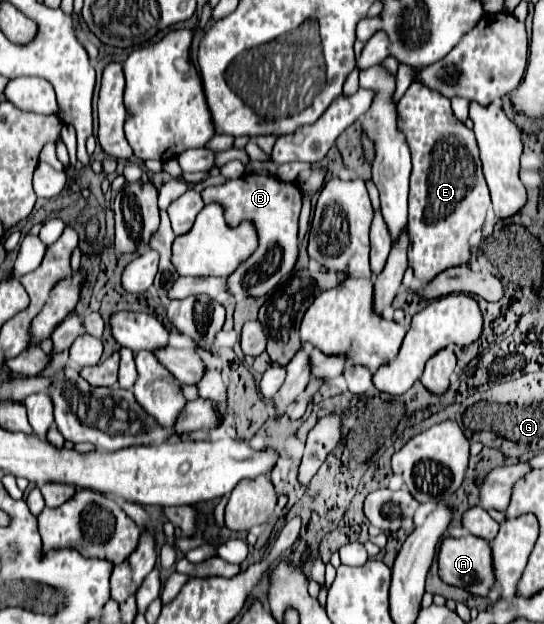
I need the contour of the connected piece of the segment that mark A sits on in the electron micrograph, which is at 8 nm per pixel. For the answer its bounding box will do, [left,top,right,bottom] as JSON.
[439,534,495,596]

